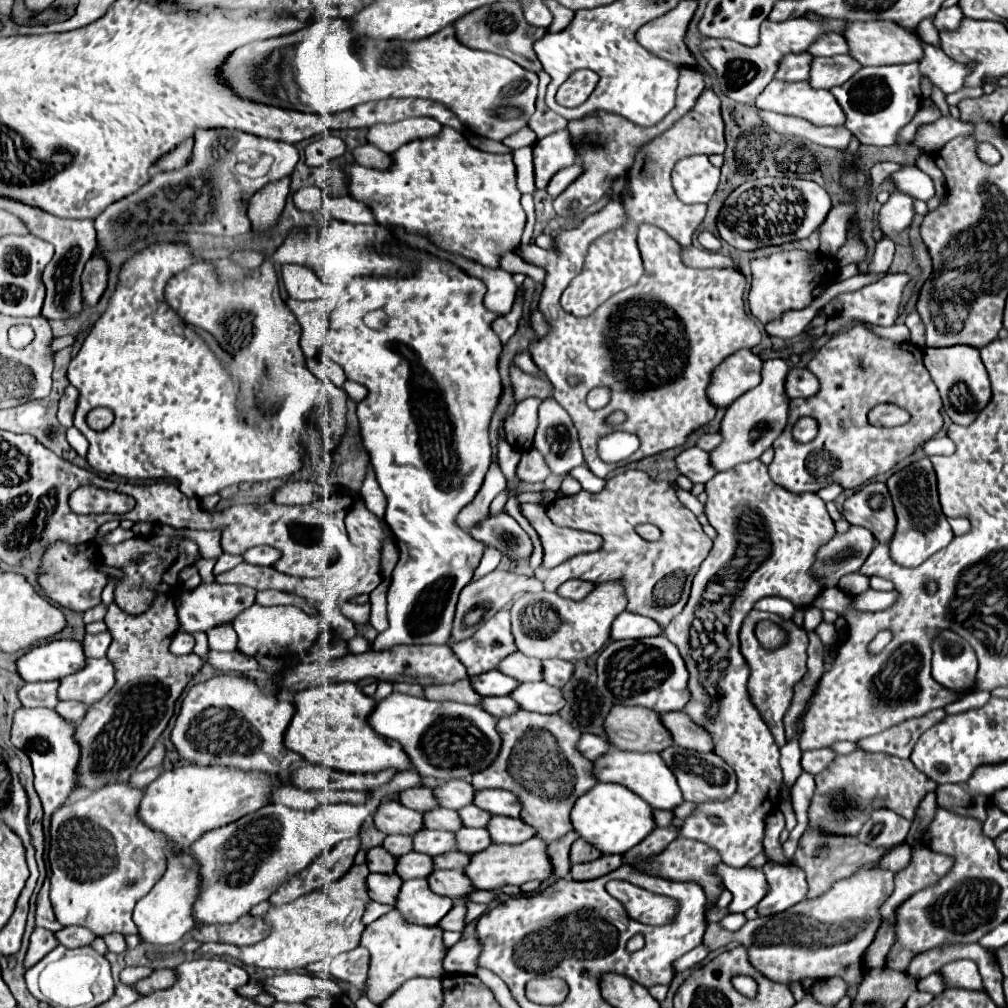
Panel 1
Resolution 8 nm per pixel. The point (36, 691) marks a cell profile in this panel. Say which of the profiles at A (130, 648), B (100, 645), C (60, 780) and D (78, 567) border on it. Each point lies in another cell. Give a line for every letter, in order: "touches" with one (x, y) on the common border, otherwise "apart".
A: apart
B: apart
C: touches (38, 706)
D: apart

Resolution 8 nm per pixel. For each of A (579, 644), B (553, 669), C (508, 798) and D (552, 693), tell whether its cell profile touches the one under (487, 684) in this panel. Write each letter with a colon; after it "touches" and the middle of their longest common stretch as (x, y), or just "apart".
A: apart
B: apart
C: apart
D: touches (514, 689)

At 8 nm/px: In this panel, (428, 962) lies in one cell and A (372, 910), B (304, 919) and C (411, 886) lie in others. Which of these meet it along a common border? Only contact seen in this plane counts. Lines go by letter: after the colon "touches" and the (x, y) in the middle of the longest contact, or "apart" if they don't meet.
A: touches (380, 915)
B: touches (361, 934)
C: touches (411, 922)

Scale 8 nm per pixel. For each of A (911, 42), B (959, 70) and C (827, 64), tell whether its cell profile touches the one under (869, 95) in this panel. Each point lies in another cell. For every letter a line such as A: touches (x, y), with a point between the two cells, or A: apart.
A: touches (889, 64)
B: touches (919, 69)
C: touches (847, 80)

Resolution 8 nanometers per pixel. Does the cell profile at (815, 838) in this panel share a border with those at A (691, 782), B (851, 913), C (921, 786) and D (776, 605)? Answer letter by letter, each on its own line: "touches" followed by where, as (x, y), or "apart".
A: apart
B: touches (840, 879)
C: touches (832, 834)
D: apart

